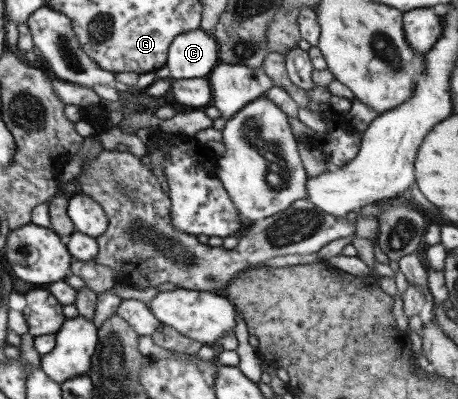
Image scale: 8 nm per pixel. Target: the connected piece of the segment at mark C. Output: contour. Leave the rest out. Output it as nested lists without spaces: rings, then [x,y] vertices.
[[[189,30],[170,43],[165,67],[172,79],[206,78],[218,64],[215,40],[207,31]]]

